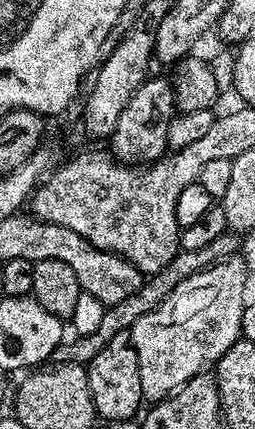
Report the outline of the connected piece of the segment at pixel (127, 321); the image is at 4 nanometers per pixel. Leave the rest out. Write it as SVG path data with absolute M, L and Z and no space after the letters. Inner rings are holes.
M226 232L223 236L218 236L216 240L211 240L211 244L207 244L207 248L190 251L178 250L175 260L171 260L171 264L159 268L159 272L148 275L142 281L139 292L131 292L131 296L127 296L127 300L119 300L119 304L108 307L103 321L99 323L99 328L95 328L95 332L74 337L72 339L74 342L70 346L68 344L58 346L57 351L53 353L52 363L54 365L67 363L88 365L90 360L115 336L132 331L135 320L139 320L139 316L147 316L147 312L155 312L155 308L159 308L159 304L163 304L163 300L167 300L170 292L179 284L183 284L183 280L195 276L200 270L206 270L214 262L222 262L224 258L234 257L238 253L237 238L236 233Z

